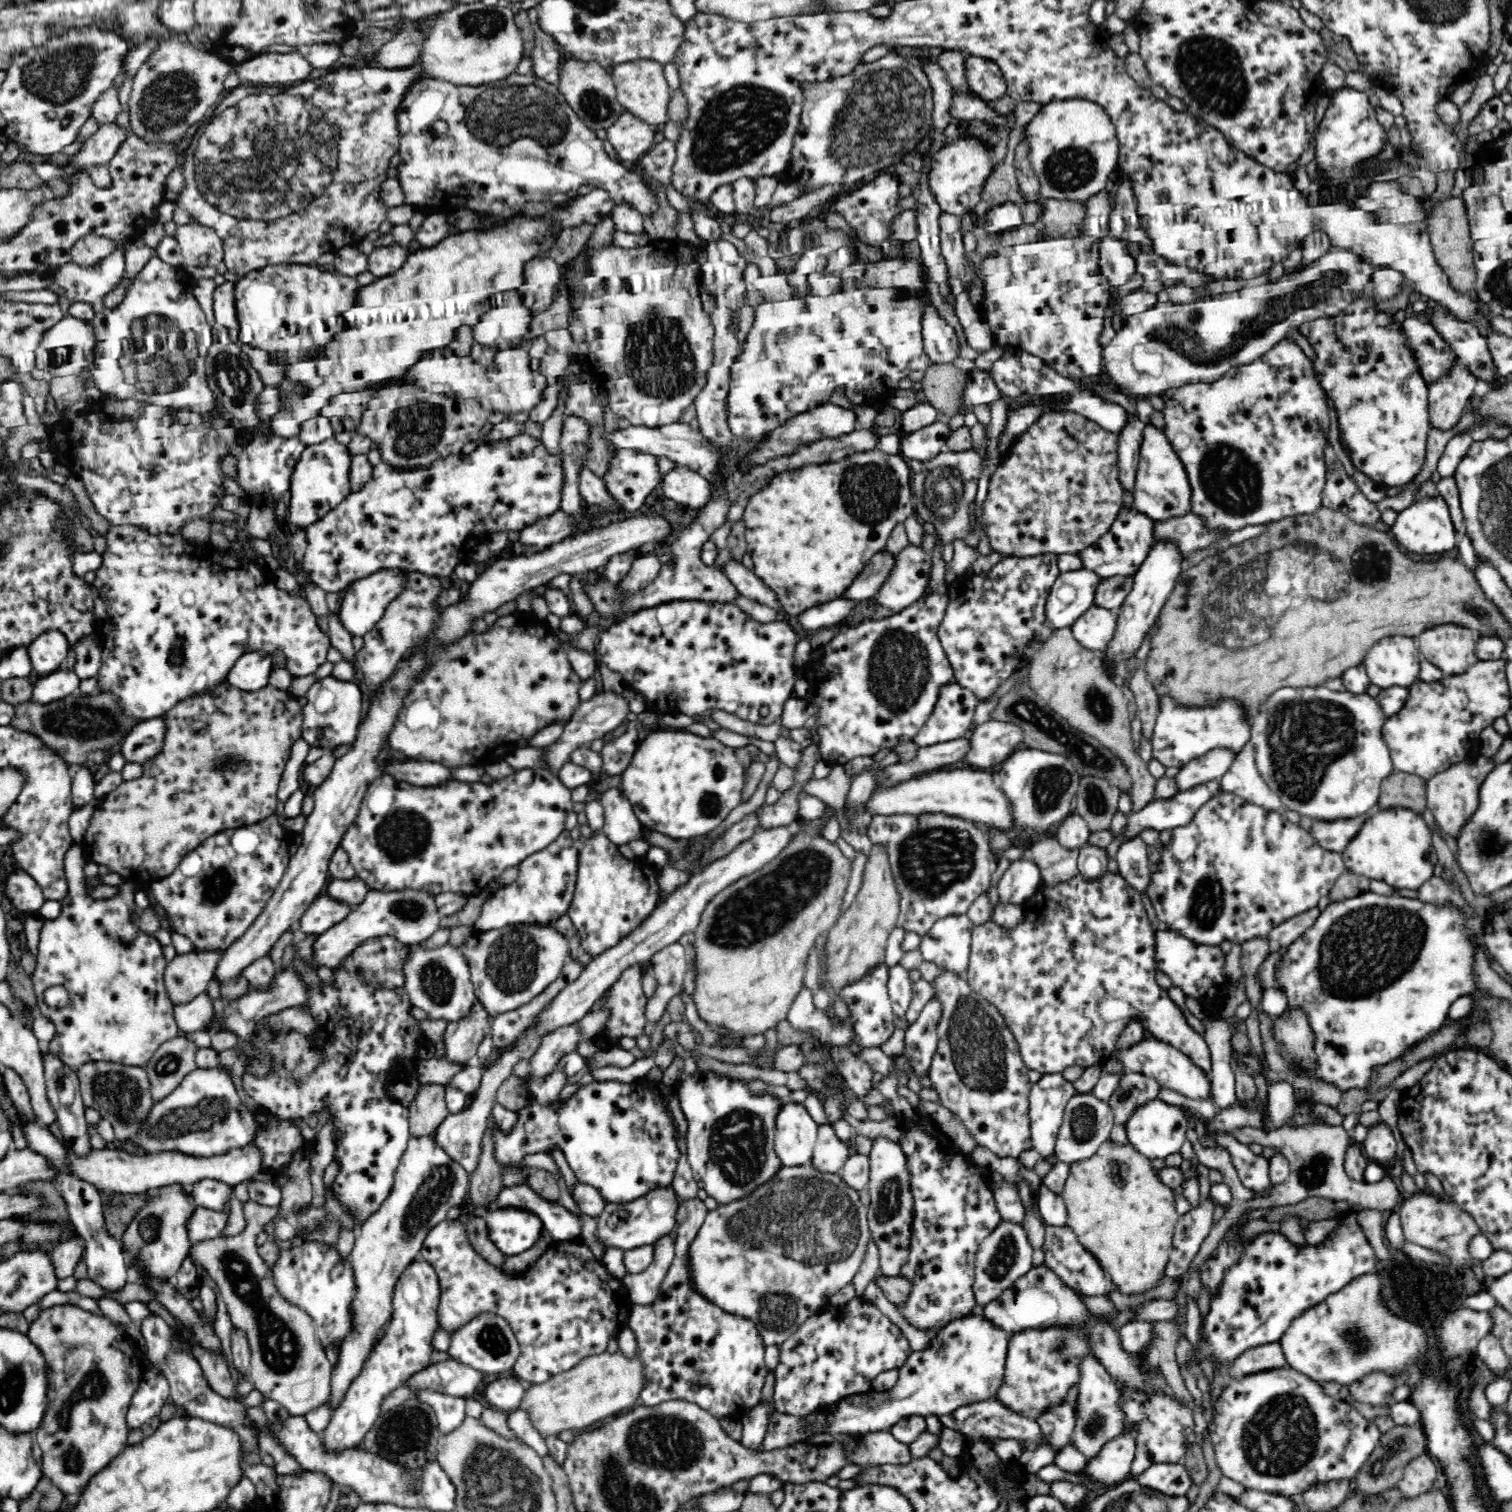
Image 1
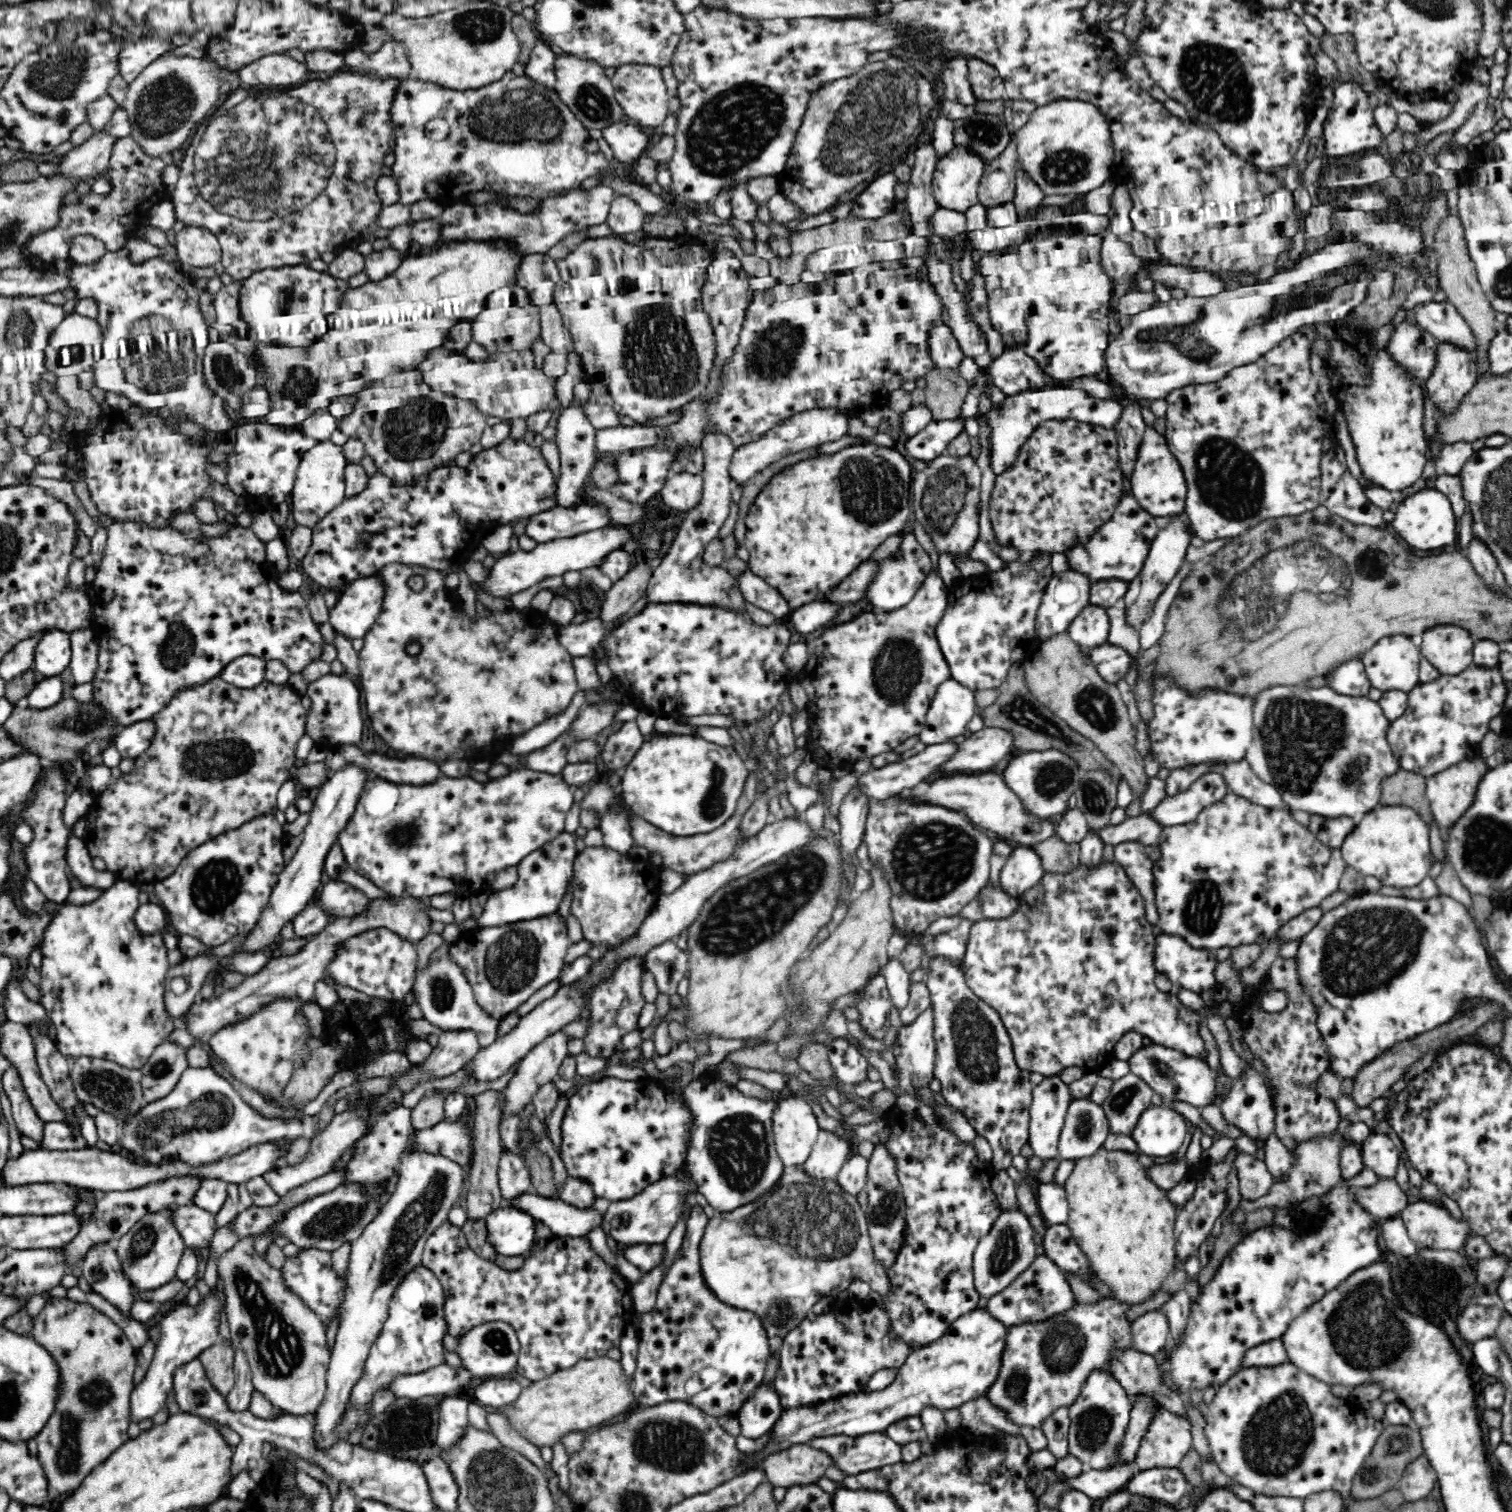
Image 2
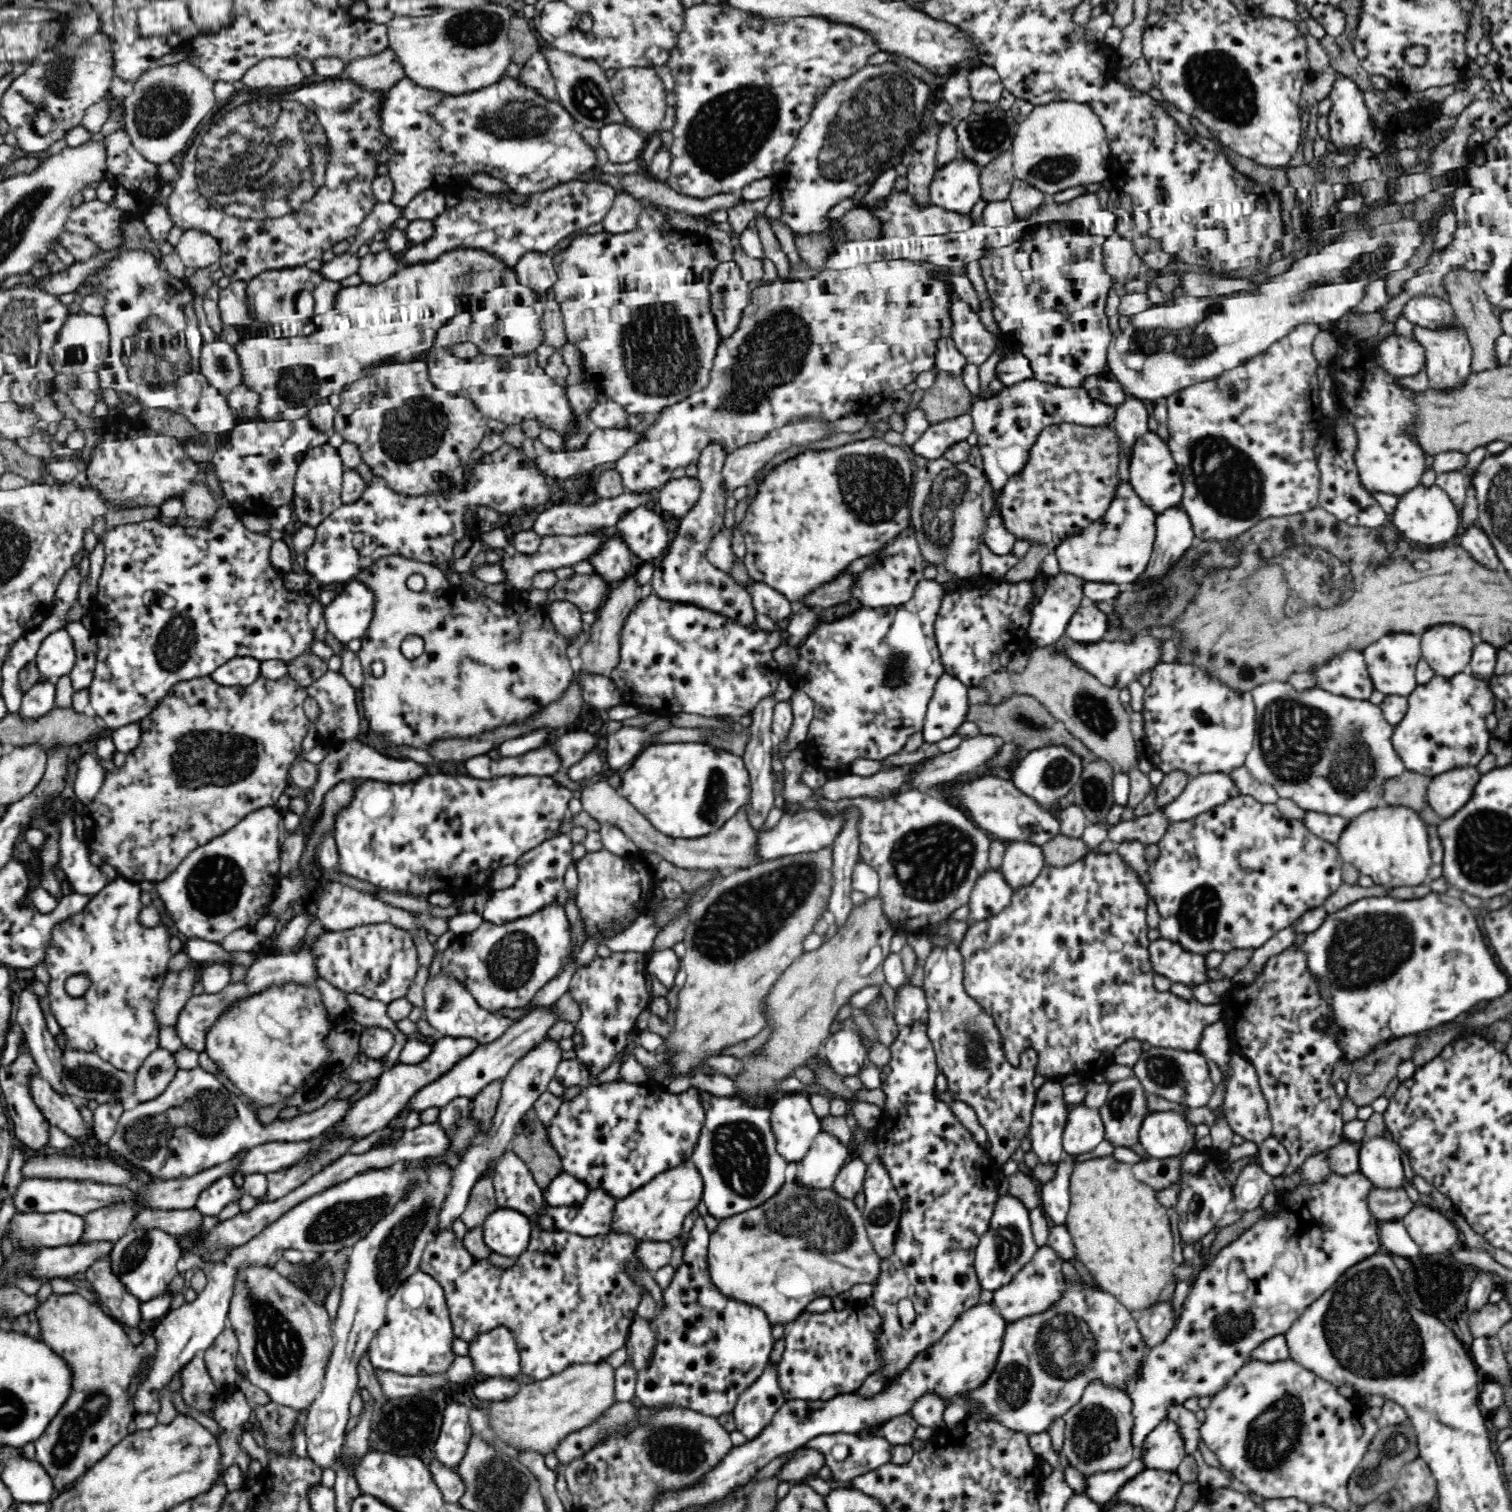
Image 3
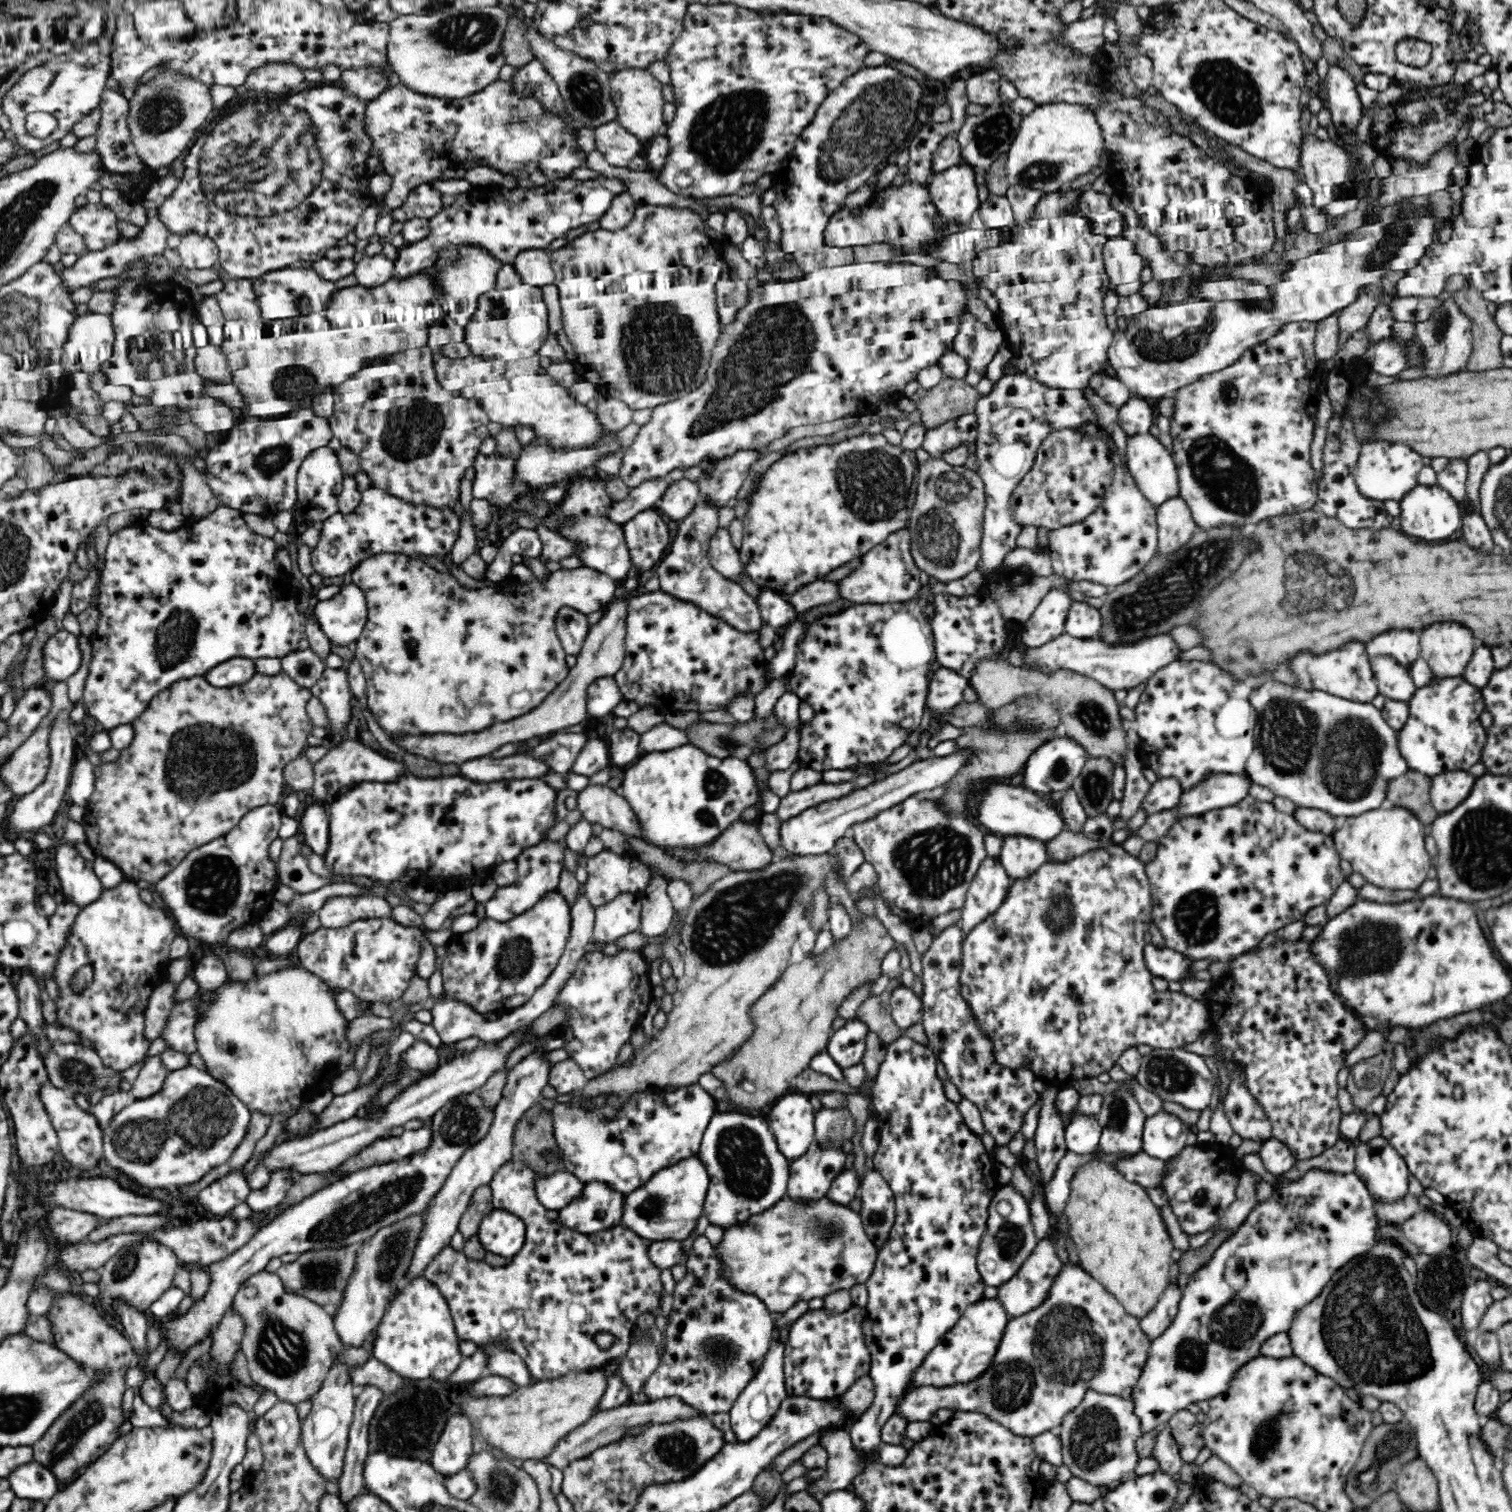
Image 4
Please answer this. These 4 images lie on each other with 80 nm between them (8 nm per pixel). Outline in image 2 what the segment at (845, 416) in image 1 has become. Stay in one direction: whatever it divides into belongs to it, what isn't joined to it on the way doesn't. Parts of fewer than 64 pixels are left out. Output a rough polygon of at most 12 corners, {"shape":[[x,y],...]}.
{"shape":[[851,413],[794,414],[737,448],[729,471],[743,485],[781,458],[842,438]]}

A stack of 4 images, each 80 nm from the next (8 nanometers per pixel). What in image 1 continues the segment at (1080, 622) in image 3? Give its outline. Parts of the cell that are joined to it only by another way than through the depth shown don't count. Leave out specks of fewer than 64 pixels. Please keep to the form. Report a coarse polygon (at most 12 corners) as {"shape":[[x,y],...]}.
{"shape":[[1093,605],[1072,624],[1083,647],[1100,653],[1119,609]]}

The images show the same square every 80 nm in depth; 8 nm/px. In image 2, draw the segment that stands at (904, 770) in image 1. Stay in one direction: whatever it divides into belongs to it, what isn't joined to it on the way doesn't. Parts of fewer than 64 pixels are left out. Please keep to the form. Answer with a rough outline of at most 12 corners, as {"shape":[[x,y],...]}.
{"shape":[[960,744],[922,752],[860,775],[856,785],[880,802],[926,780]]}

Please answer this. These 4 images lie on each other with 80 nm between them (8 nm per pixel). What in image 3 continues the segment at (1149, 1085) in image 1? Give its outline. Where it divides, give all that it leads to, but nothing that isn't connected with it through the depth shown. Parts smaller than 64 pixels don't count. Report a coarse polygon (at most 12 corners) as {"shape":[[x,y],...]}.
{"shape":[[1132,1074],[1110,1085],[1104,1140],[1132,1148],[1148,1092]]}

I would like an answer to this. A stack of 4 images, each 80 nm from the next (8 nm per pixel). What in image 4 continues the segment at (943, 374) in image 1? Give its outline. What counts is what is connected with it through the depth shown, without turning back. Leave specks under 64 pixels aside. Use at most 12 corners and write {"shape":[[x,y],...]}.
{"shape":[[944,376],[915,403],[929,429],[972,413],[976,388]]}

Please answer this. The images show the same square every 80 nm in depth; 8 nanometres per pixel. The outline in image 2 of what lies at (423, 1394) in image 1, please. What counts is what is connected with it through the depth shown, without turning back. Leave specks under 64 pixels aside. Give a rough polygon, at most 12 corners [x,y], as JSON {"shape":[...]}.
{"shape":[[464,1397],[438,1398],[438,1448],[469,1424]]}

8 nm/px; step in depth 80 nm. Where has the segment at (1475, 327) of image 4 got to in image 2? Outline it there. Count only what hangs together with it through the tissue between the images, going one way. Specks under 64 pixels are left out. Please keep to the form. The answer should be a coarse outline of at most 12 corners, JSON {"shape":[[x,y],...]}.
{"shape":[[1458,210],[1440,220],[1431,248],[1447,300],[1478,338],[1478,372],[1505,328],[1480,288]]}

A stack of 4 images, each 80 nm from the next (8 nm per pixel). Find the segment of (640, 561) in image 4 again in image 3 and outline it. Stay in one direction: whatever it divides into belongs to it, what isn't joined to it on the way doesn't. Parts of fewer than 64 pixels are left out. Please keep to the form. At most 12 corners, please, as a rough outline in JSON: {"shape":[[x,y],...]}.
{"shape":[[640,503],[615,526],[633,555],[649,562],[668,548],[660,515]]}

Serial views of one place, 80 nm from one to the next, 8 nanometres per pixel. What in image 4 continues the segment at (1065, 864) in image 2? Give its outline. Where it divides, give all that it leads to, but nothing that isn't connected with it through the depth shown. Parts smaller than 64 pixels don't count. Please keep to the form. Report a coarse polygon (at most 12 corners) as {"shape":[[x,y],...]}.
{"shape":[[1063,831],[1044,843],[1049,861],[1064,863],[1090,850],[1112,847]]}

